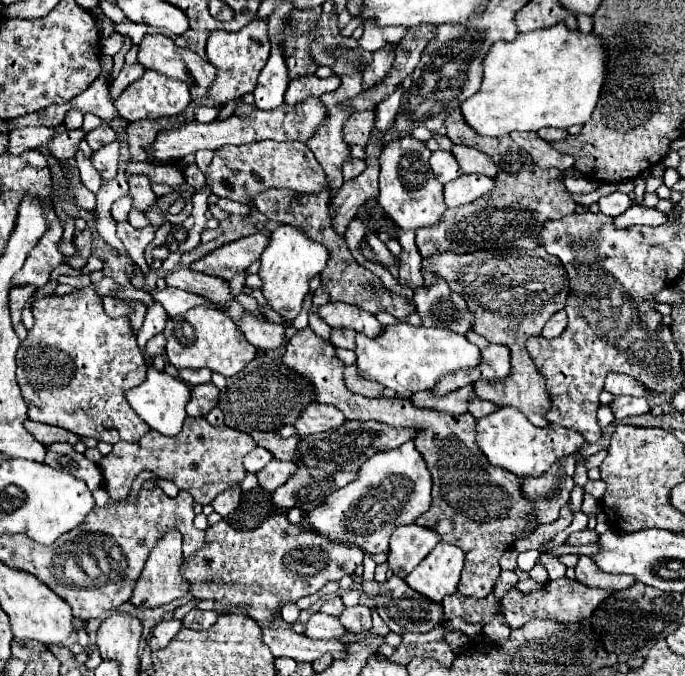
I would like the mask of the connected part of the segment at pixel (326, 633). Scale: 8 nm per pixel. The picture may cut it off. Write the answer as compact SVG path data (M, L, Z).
M313 613L305 623L305 631L303 631L303 635L311 639L331 639L331 637L341 637L343 633L345 629L339 623L339 617L325 613Z

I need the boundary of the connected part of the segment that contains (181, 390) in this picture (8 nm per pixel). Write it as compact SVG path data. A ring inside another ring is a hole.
M153 365L147 369L147 379L145 383L129 389L127 393L127 401L131 403L131 407L137 411L137 415L155 431L159 431L161 435L177 435L181 431L181 425L187 417L185 413L185 405L191 399L191 391L189 385L181 379L175 379L173 375L165 373L165 371L157 371Z

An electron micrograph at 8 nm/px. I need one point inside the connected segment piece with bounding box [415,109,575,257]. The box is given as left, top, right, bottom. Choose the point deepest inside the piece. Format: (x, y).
(524, 197)

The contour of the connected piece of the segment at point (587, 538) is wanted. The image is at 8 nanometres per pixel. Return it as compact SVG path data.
M585 529L585 531L571 533L571 535L569 535L569 539L567 539L567 543L569 543L569 545L587 545L587 543L593 543L593 541L597 541L597 539L599 539L599 535L597 535L595 531L591 531L591 529Z

